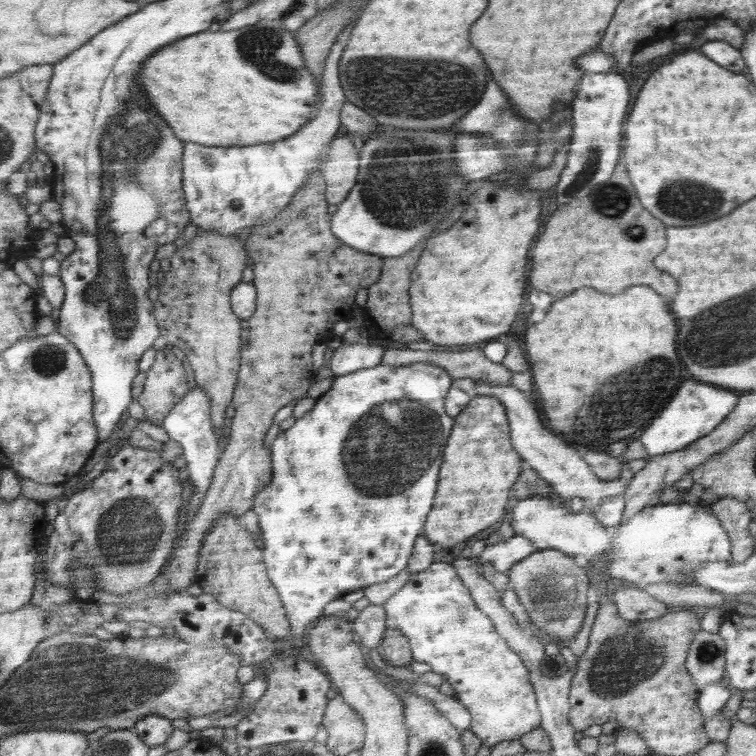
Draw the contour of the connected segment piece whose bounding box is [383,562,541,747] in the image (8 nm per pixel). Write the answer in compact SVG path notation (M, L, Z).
M436 562L412 573L406 584L384 602L383 608L387 630L400 631L409 637L412 659L429 664L432 672L443 674L454 688L454 696L471 714L468 729L480 738L481 744L492 747L504 741L516 740L541 726L540 706L527 665L497 632L492 618L477 607L469 587L452 564Z

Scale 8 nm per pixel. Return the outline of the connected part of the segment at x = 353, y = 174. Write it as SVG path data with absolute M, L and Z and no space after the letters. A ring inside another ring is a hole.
M339 136L328 145L328 156L321 163L321 171L325 173L326 200L332 206L344 202L349 192L357 184L358 154L350 138Z

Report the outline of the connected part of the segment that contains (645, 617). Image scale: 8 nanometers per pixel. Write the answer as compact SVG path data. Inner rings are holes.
M636 586L615 590L611 599L617 605L620 616L631 623L661 619L668 612L665 602Z

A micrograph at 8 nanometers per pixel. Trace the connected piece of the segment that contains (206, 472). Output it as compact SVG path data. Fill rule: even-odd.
M198 384L195 388L191 388L189 394L186 394L181 402L176 404L173 410L165 416L161 427L166 430L170 439L175 440L182 447L184 460L187 460L185 468L188 469L190 475L188 481L193 486L188 508L183 510L182 525L185 531L185 526L198 512L198 506L200 506L200 502L203 502L210 484L212 484L214 469L219 461L222 446L222 440L218 440L211 421L211 402L207 392L202 390Z

